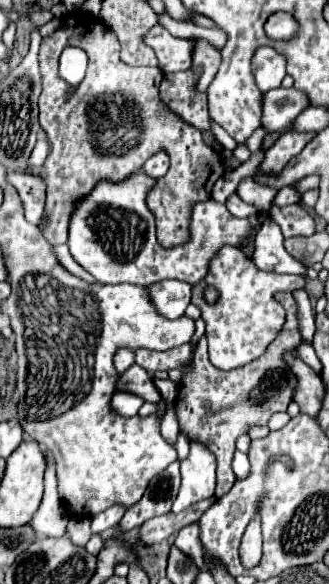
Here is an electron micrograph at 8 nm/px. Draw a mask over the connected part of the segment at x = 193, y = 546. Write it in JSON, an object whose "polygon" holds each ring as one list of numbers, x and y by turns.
{"polygon":[[198,521,192,523,192,525,186,525,178,531,176,547,182,549,182,553,188,553,198,567,204,567,204,561,202,561,204,549,202,549,202,543,200,543,200,525,198,525]]}

